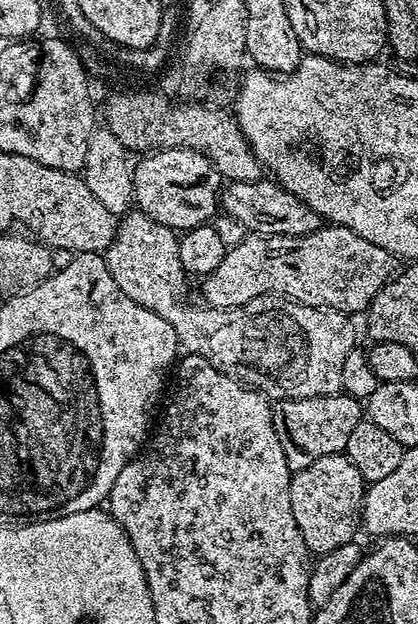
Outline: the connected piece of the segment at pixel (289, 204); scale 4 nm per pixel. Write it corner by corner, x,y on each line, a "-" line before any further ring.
272,180
260,182
231,182
219,195
219,206
224,217
239,220
246,232
253,236
303,236
321,229
323,220
299,196
291,196

